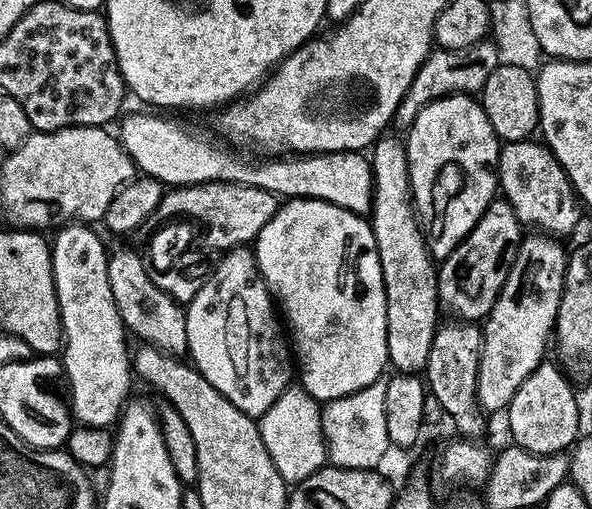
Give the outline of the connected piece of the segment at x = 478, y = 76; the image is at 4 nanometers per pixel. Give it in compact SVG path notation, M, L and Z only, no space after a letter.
M494 42L474 44L464 50L438 48L431 51L420 66L416 78L412 78L412 86L408 86L400 106L394 111L393 123L399 124L402 130L409 129L416 114L420 114L420 110L424 110L424 106L428 106L433 100L455 94L481 93L484 82L488 82L488 74L492 74L492 70L496 70L498 65L497 46Z

